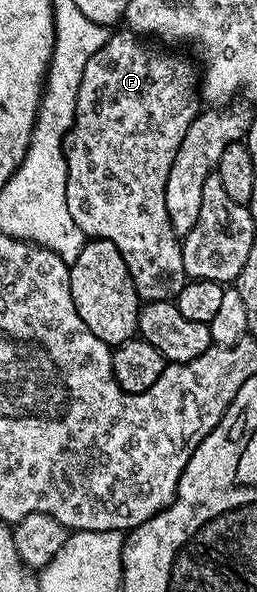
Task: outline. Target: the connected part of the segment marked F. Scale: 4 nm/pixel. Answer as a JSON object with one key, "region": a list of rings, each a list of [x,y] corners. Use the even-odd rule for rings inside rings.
{"region":[[[114,32],[91,55],[87,62],[87,67],[83,71],[83,83],[79,83],[79,99],[75,103],[75,119],[72,130],[67,138],[65,147],[65,162],[67,163],[67,211],[71,211],[71,219],[85,232],[89,239],[107,239],[119,247],[123,259],[127,263],[127,271],[137,288],[137,296],[142,302],[147,301],[173,301],[179,295],[179,291],[186,283],[186,275],[183,271],[183,255],[181,254],[181,241],[177,233],[171,227],[171,219],[167,215],[167,199],[165,198],[165,188],[167,187],[167,175],[171,175],[171,163],[175,163],[175,151],[179,151],[179,143],[183,143],[183,135],[187,135],[187,127],[199,116],[199,73],[193,70],[193,65],[189,61],[184,61],[181,57],[160,57],[157,53],[152,53],[144,45],[140,36],[132,32]]]}

